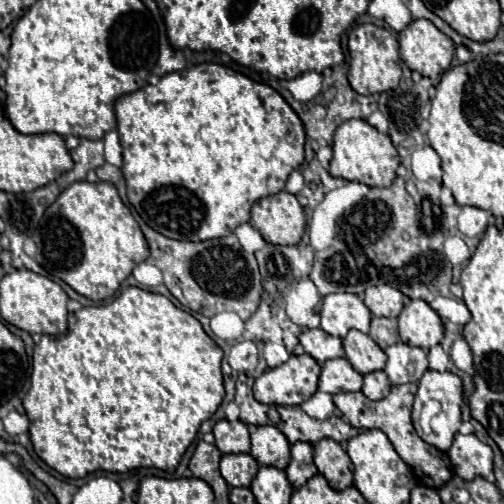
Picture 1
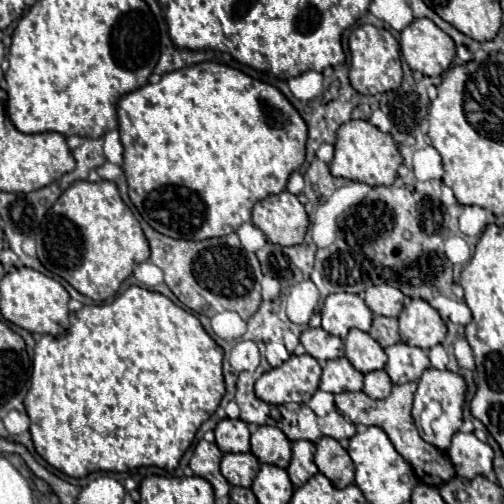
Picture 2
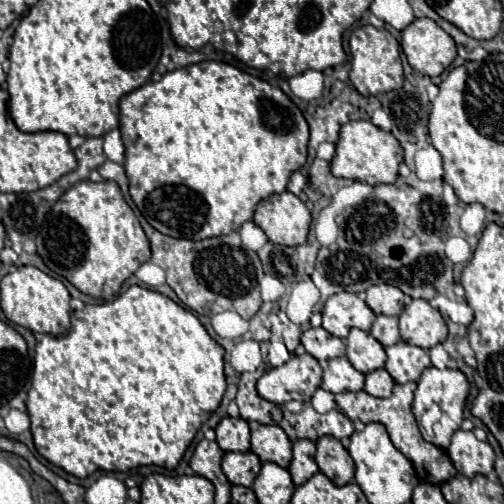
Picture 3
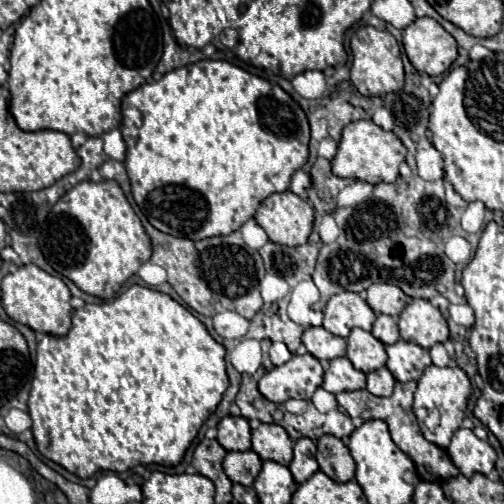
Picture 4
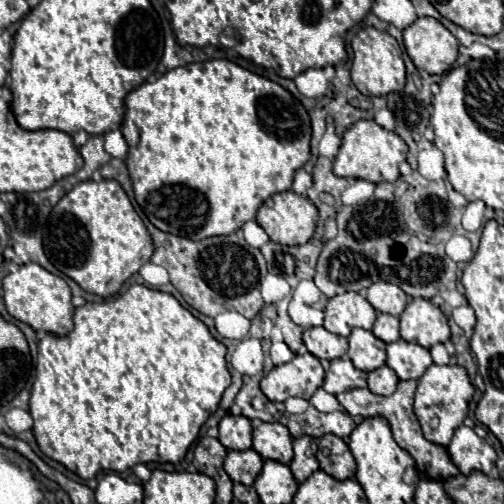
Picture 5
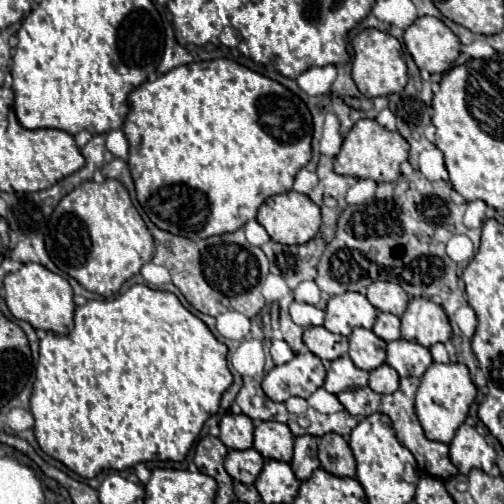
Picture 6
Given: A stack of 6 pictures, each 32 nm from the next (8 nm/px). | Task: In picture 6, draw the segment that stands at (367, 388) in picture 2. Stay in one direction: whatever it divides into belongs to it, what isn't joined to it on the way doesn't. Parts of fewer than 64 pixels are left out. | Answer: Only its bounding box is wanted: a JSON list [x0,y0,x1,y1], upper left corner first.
[370,364,400,394]

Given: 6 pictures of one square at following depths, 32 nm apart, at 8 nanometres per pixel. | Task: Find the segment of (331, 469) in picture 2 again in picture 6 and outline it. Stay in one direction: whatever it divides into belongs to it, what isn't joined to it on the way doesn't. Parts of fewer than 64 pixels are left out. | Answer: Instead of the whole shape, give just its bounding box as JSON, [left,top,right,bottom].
[318,434,356,476]

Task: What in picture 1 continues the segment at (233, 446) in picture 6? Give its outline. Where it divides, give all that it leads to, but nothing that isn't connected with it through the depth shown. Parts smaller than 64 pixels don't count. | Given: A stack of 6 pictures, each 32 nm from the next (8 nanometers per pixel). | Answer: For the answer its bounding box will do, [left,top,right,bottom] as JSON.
[214,420,250,454]

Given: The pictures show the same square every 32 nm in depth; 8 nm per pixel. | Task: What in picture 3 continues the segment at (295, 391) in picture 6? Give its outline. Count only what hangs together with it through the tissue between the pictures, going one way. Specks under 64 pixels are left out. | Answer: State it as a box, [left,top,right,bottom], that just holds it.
[256,354,322,404]

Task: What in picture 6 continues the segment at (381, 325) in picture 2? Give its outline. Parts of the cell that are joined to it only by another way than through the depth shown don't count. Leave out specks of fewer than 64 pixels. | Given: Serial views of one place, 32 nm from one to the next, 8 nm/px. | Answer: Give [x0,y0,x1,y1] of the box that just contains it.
[374,312,400,342]

